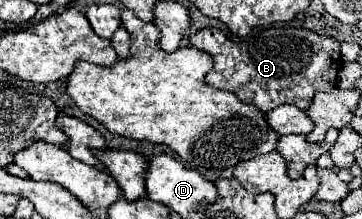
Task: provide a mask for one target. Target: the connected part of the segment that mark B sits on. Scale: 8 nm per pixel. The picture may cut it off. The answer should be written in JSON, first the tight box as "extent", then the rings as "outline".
{"extent":[189,18,343,112],"outline":[[[297,18],[289,24],[253,28],[241,42],[229,40],[219,28],[203,28],[191,34],[189,42],[213,58],[213,68],[205,76],[207,84],[237,94],[239,100],[253,104],[261,112],[269,112],[281,104],[293,104],[305,110],[315,92],[329,92],[335,88],[337,72],[343,64],[339,54],[341,42],[301,28]]]}

